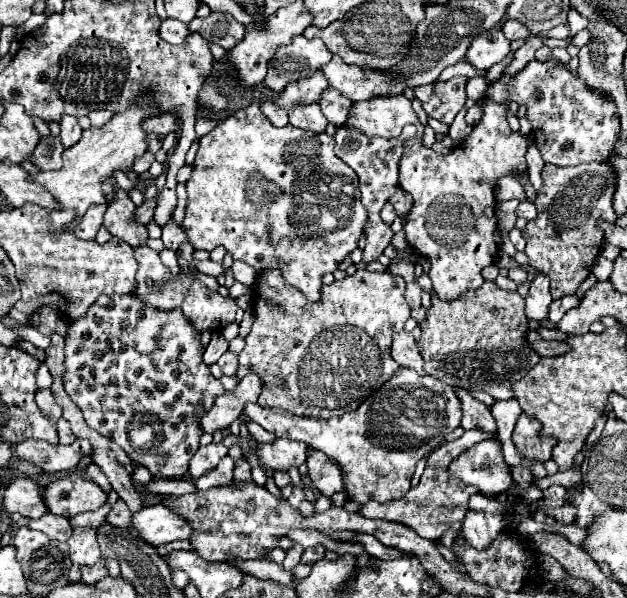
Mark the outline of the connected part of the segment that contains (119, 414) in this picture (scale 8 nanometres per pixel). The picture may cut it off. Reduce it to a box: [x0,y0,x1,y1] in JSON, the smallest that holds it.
[62,295,224,477]

